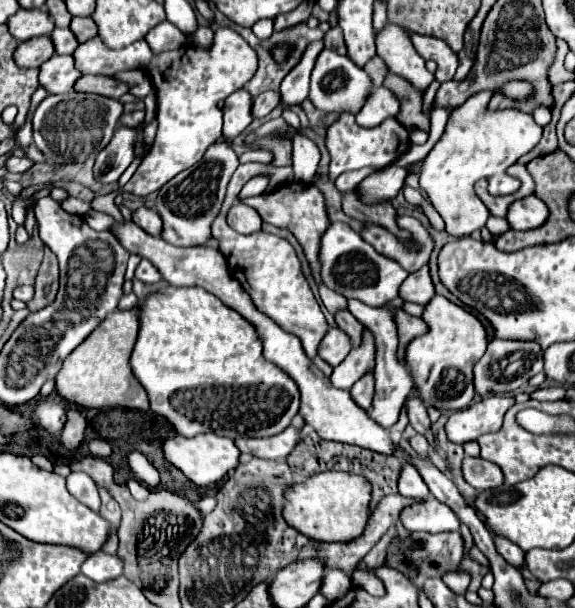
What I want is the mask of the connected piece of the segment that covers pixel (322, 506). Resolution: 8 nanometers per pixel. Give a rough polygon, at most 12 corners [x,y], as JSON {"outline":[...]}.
{"outline":[[322,472],[286,492],[284,518],[318,542],[362,534],[366,478]]}

